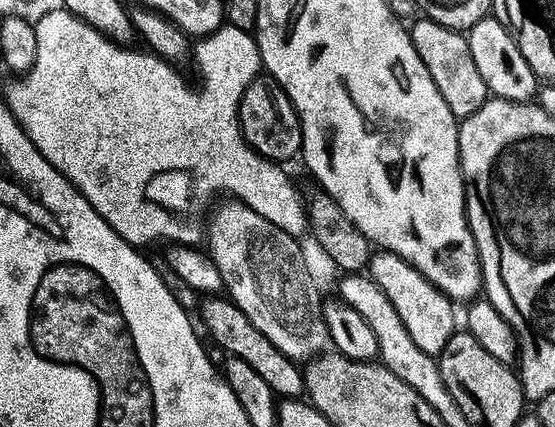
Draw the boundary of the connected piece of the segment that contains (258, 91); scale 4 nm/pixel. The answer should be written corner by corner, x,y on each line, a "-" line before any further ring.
257,77
252,84
242,93
240,98
240,131
252,150
259,153
261,159
271,159
273,163
287,164
287,159
292,159
301,154
304,142
302,141
302,125
290,97
276,80
271,77

